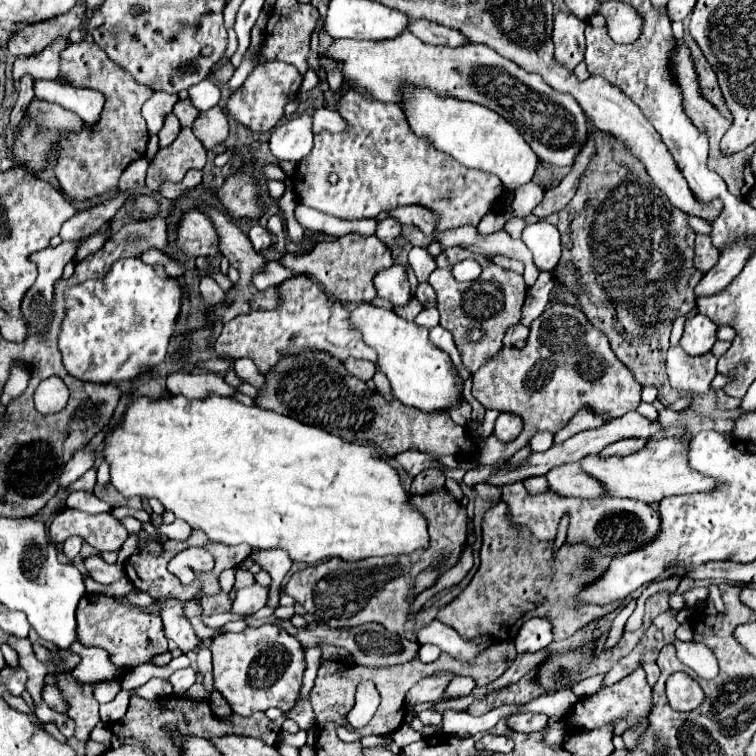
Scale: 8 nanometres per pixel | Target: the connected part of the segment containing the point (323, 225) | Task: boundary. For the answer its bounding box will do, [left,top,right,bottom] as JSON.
[295,204,377,238]

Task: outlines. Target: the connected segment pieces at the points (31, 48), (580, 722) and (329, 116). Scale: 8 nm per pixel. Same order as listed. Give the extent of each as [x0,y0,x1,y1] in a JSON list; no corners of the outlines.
[[7,4,87,58],[569,666,651,734],[313,106,345,132]]

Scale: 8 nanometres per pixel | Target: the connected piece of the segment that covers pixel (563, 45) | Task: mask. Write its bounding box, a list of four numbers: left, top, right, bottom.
[553,12,585,68]

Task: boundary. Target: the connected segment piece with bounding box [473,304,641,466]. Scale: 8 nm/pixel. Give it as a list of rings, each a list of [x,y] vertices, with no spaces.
[[[551,304],[533,322],[525,348],[503,346],[495,356],[489,356],[489,360],[473,374],[473,396],[485,408],[519,414],[525,424],[523,432],[511,442],[503,443],[494,434],[491,434],[479,444],[479,448],[477,448],[479,464],[493,466],[499,458],[511,458],[517,450],[527,446],[527,442],[531,440],[533,434],[537,434],[541,430],[559,432],[583,408],[589,408],[597,414],[605,414],[605,420],[621,418],[625,412],[631,412],[631,410],[635,410],[635,406],[639,406],[641,384],[635,380],[635,376],[629,372],[629,368],[623,366],[621,360],[613,354],[607,336],[589,322],[589,318],[583,314],[581,308]]]

